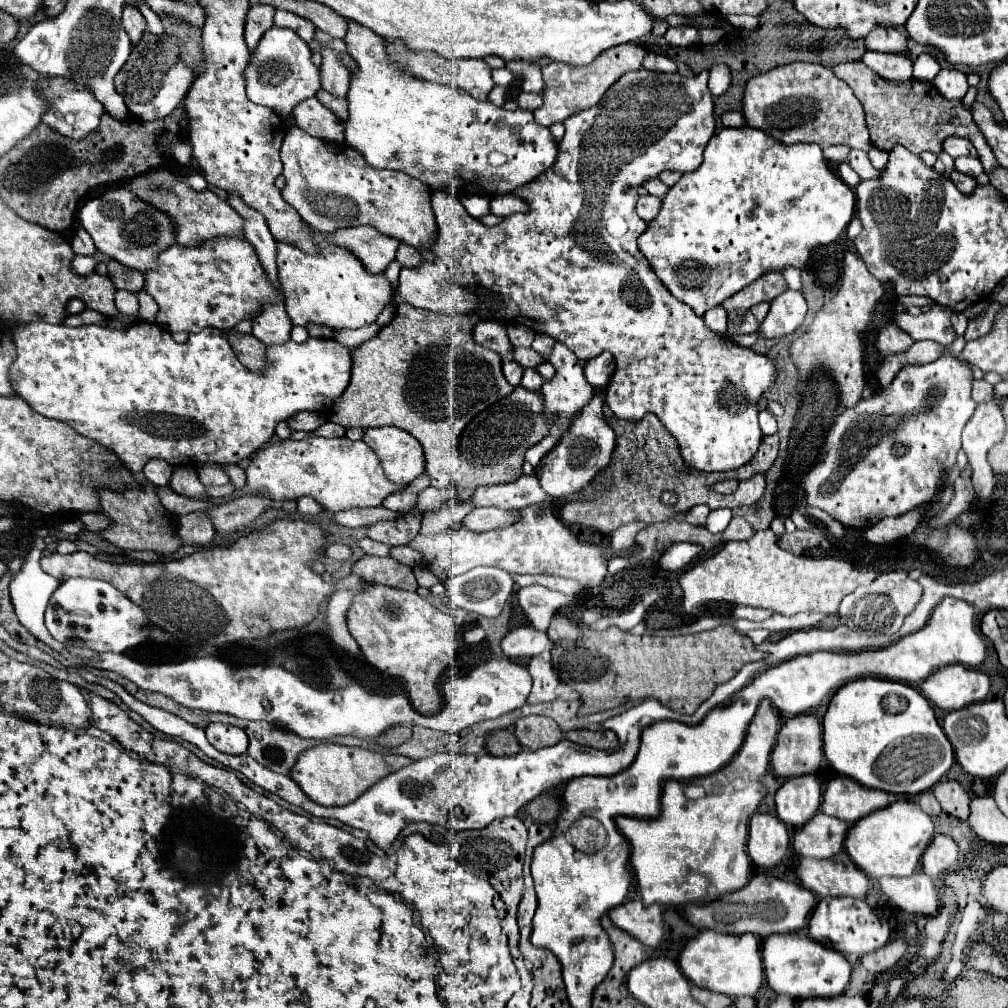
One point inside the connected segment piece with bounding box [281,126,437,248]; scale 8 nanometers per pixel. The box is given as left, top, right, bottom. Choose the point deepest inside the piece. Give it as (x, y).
(331, 186)

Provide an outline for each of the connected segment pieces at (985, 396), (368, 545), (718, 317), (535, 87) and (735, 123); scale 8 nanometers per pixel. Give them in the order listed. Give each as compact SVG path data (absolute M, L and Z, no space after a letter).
M973 380L973 400L977 404L993 400L993 386L985 380Z
M369 538L359 540L359 546L363 548L365 554L371 554L371 556L389 556L389 550L391 550L391 546L387 546L387 544L379 544L379 542L373 542L373 540L369 540Z
M721 306L711 308L709 312L705 312L703 318L705 318L707 326L719 334L723 334L727 330L727 310L725 308L721 308Z
M510 61L506 63L506 67L511 72L521 72L521 89L529 93L541 93L544 88L542 72L535 66L535 63L523 61Z
M725 112L725 114L721 116L721 124L723 124L723 126L739 128L739 126L743 126L743 124L745 124L745 118L743 118L743 114L741 114L741 112Z

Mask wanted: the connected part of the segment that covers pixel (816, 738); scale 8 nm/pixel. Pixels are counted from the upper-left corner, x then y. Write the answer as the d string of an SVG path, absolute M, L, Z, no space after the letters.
M801 714L795 718L789 718L777 736L777 744L771 752L771 766L775 776L789 780L795 776L805 776L805 774L817 774L821 760L823 760L823 730L821 724L815 716L811 714Z

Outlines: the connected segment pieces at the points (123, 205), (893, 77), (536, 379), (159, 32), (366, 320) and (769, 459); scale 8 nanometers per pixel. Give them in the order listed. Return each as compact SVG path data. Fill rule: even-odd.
M111 188L101 196L85 202L83 210L79 210L79 222L97 244L97 250L141 272L155 268L157 254L167 250L175 240L171 218L151 204L139 200L125 188Z
M865 52L861 62L873 70L877 76L889 82L905 82L913 78L913 60L909 56Z
M525 368L525 374L523 374L523 380L521 380L521 386L531 390L531 392L537 392L543 384L543 378L533 370L533 368Z
M138 3L138 8L146 20L146 30L153 36L165 36L160 18L144 3Z
M319 232L313 236L313 242L317 244L317 254L307 254L297 246L277 242L277 276L283 288L289 320L297 326L315 322L333 330L361 328L375 322L393 296L387 276L383 272L369 274L357 256L347 248L329 242Z
M765 436L761 442L761 448L757 450L757 456L753 456L753 460L749 460L749 464L773 464L777 458L777 450L779 450L779 436Z

